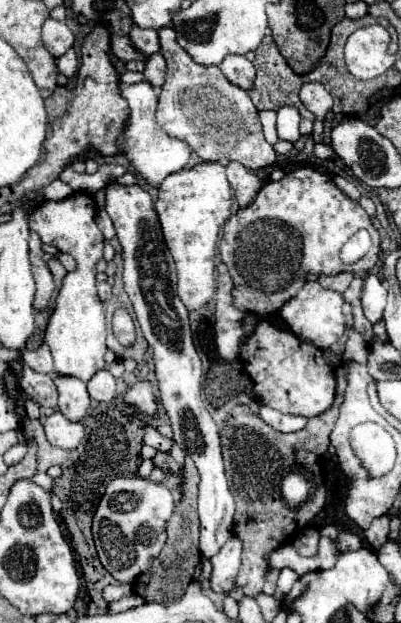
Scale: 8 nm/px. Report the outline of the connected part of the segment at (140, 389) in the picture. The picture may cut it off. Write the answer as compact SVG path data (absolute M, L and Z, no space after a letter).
M137 381L133 387L129 387L125 393L125 401L131 405L127 409L129 415L133 415L135 411L143 411L147 415L153 415L157 409L155 393L153 393L153 387L149 381Z

